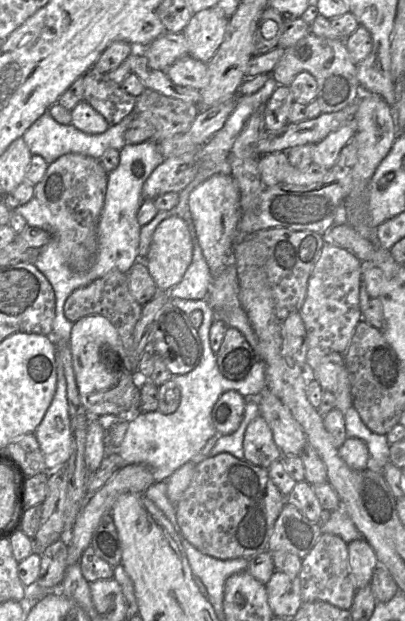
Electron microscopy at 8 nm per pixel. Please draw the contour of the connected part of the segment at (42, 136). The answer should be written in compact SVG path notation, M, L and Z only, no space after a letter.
M47 110L26 130L23 135L23 139L32 155L39 155L43 157L48 164L51 164L60 156L68 153L79 153L99 160L107 149L115 149L120 151L127 145L125 142L124 133L129 124L135 118L136 114L135 112L132 112L119 124L110 126L104 133L87 134L71 124L63 125L58 123Z

